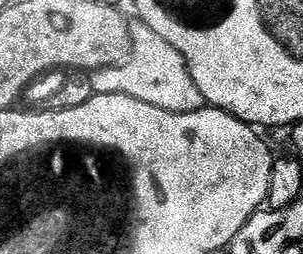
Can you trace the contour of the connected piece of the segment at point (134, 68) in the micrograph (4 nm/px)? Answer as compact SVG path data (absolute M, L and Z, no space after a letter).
M142 21L131 23L129 58L114 67L99 68L98 71L90 76L89 82L92 92L96 95L124 95L125 97L133 97L137 101L145 101L145 105L157 105L157 109L165 109L169 113L177 113L178 115L201 111L205 106L201 89L197 89L197 85L189 73L183 54L177 49L173 49L173 45L169 45L169 41L165 41L157 33L153 33L153 29L149 29L146 23Z

